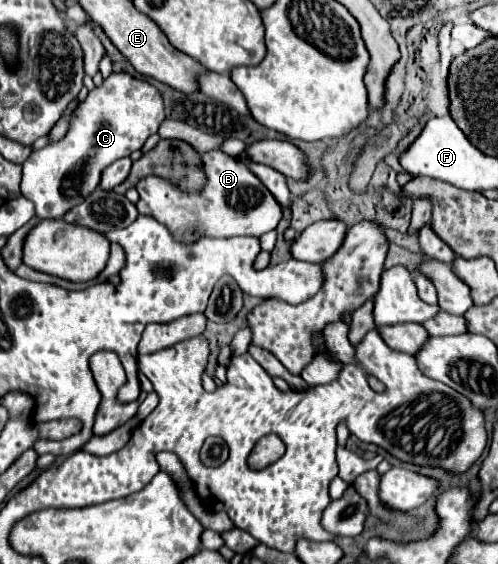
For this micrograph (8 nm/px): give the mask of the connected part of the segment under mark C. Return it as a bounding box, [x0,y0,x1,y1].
[21,72,163,218]

